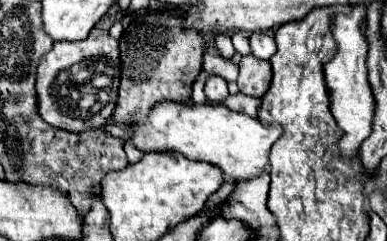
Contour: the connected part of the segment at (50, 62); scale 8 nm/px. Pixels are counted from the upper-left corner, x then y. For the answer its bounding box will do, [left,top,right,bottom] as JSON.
[37,27,119,133]

